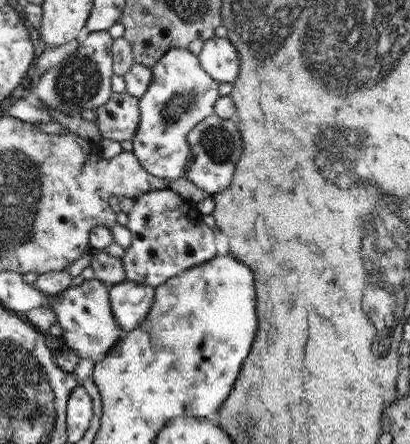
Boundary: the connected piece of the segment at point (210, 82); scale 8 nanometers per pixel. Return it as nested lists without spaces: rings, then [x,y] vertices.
[[[188,49],[168,50],[154,67],[151,67],[152,81],[147,92],[139,98],[140,121],[137,133],[131,140],[131,151],[139,159],[142,166],[152,175],[167,180],[182,179],[186,177],[187,169],[191,163],[191,149],[187,136],[203,119],[210,118],[215,113],[215,103],[218,99],[218,81],[208,75],[207,70],[198,63],[196,55]]]

